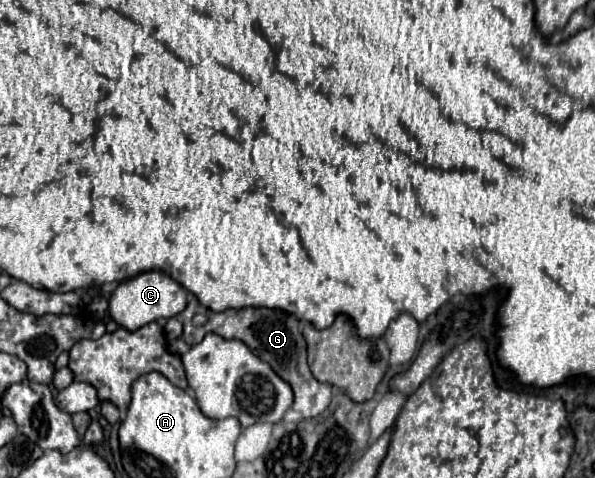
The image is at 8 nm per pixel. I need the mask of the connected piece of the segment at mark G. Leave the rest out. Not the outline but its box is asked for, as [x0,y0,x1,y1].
[181,297,333,419]

